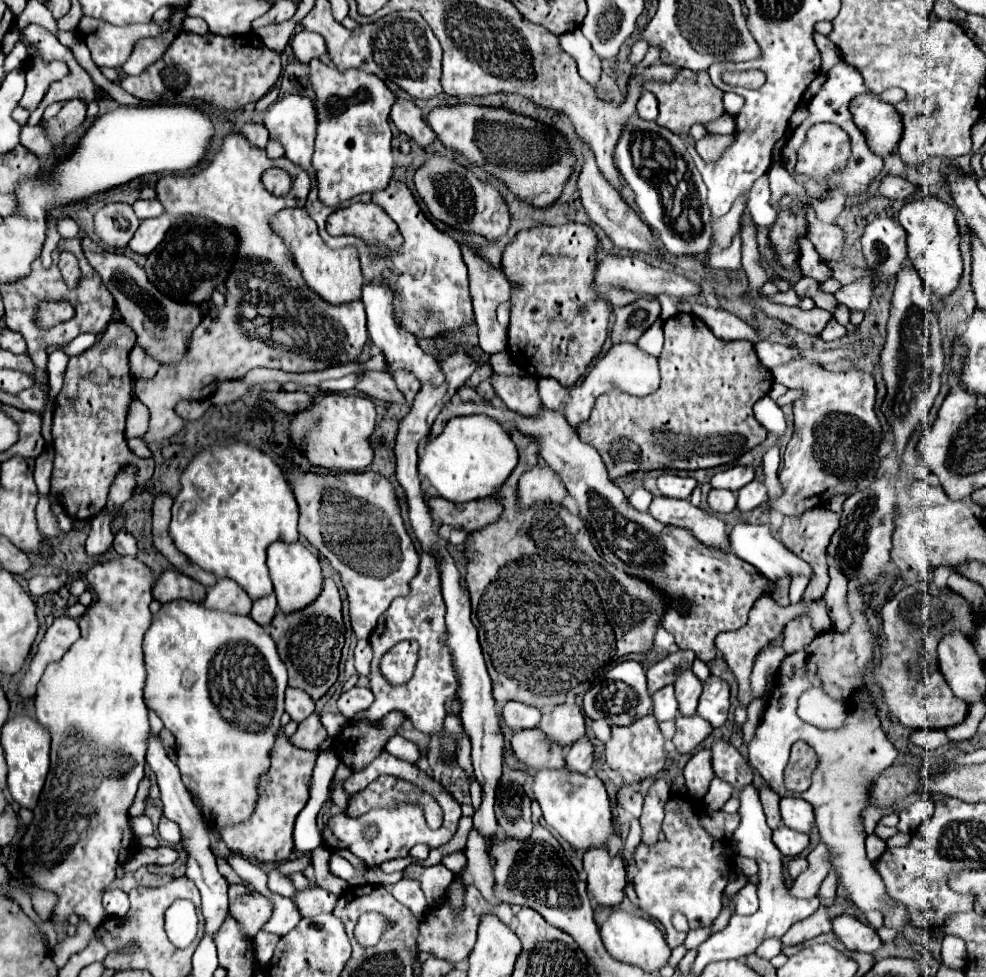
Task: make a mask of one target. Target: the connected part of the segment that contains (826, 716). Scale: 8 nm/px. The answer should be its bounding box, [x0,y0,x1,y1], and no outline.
[798,688,848,730]

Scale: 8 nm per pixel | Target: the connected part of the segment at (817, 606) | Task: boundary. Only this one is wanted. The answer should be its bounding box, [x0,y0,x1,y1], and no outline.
[716,596,830,708]

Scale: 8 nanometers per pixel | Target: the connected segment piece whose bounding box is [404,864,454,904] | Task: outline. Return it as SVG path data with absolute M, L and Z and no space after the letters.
M408 866L404 870L404 878L412 876L414 880L420 880L420 886L424 888L428 904L436 904L436 900L444 900L446 888L454 880L454 874L444 866Z

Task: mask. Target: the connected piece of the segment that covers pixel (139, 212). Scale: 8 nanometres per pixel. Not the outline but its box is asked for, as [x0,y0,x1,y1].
[134,198,164,220]

